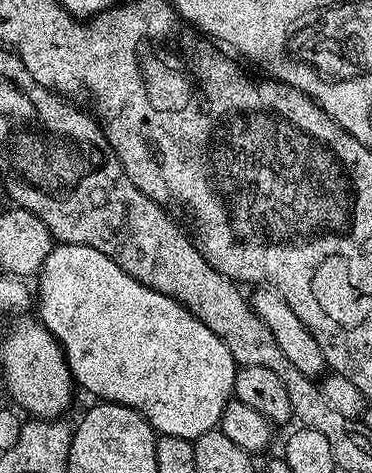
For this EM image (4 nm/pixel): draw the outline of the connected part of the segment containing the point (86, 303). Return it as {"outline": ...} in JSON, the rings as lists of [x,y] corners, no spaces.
{"outline":[[[55,244],[48,259],[44,259],[42,268],[36,274],[37,281],[36,307],[38,303],[38,313],[42,316],[39,317],[41,324],[45,325],[46,330],[61,343],[70,368],[70,376],[73,377],[74,384],[79,390],[87,389],[99,402],[111,401],[117,405],[132,407],[140,415],[144,415],[144,419],[154,429],[155,434],[164,437],[176,435],[180,439],[195,441],[200,435],[218,428],[218,420],[222,418],[224,407],[234,397],[236,363],[232,359],[228,347],[224,347],[220,338],[195,313],[190,312],[187,306],[181,305],[176,299],[172,299],[160,291],[152,291],[152,287],[132,279],[132,275],[128,275],[128,271],[116,267],[116,263],[112,263],[112,259],[108,259],[108,255],[100,255],[100,251],[96,251],[96,247]]]}

